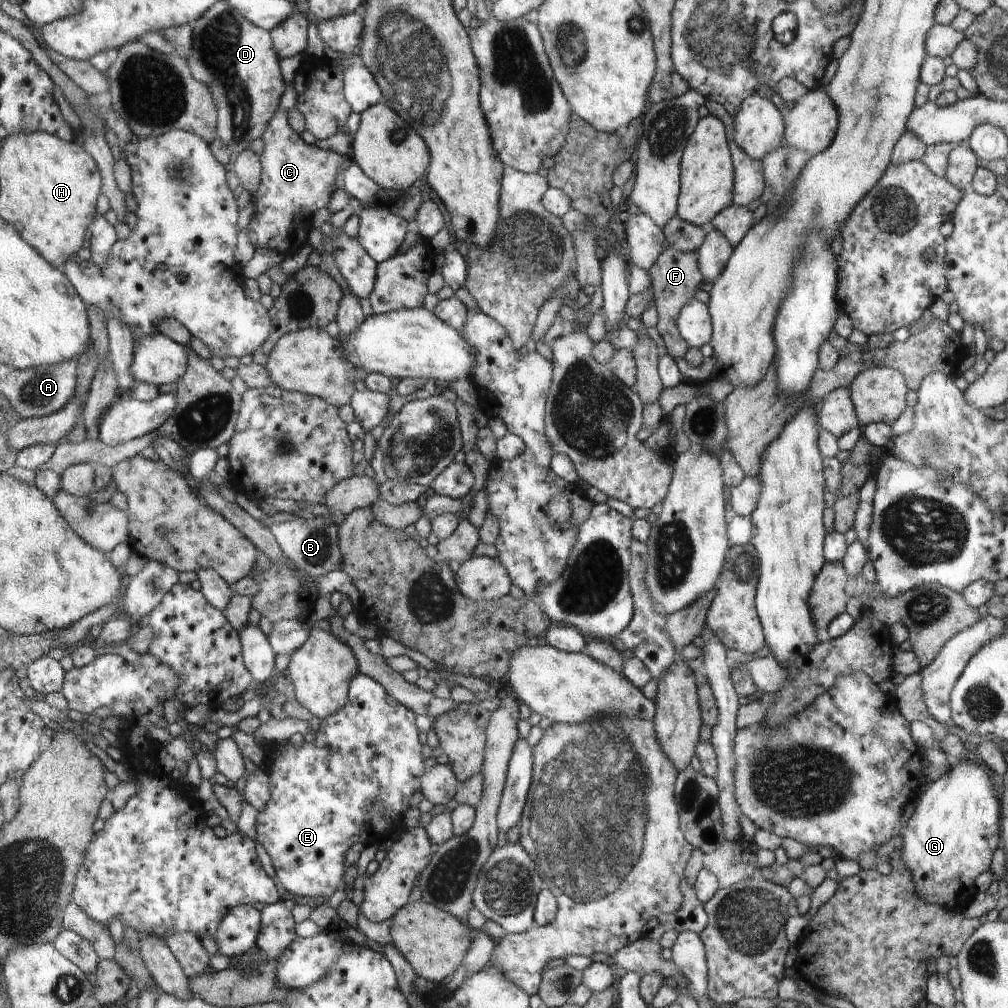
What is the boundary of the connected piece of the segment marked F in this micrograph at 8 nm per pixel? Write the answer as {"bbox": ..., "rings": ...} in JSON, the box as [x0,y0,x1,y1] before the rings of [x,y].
{"bbox":[649,247,706,359],"rings":[[[668,247],[656,259],[656,262],[649,268],[652,277],[653,302],[656,303],[658,322],[656,330],[662,336],[667,354],[676,359],[684,358],[690,349],[689,343],[679,331],[678,318],[687,303],[695,299],[696,291],[702,289],[701,284],[706,284],[705,276],[699,269],[699,254],[697,251],[683,253]]]}

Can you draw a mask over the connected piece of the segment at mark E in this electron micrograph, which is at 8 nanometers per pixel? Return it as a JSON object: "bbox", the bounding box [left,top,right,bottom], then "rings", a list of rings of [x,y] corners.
{"bbox":[256,674,424,898],"rings":[[[358,674],[357,677],[350,684],[349,689],[349,702],[344,708],[337,710],[336,713],[323,718],[320,721],[318,730],[315,732],[316,740],[313,743],[303,746],[293,746],[291,742],[286,742],[284,747],[280,747],[279,755],[274,759],[272,763],[272,772],[268,774],[272,787],[270,792],[272,795],[268,800],[268,806],[257,814],[256,823],[256,840],[260,841],[260,844],[264,846],[268,856],[272,861],[272,868],[280,881],[280,884],[284,886],[284,890],[287,890],[291,897],[293,896],[320,896],[327,898],[342,884],[342,876],[344,876],[344,859],[348,848],[355,842],[362,842],[362,844],[371,845],[372,843],[378,844],[382,839],[387,838],[392,832],[396,833],[401,831],[404,826],[396,826],[402,824],[402,816],[404,812],[408,810],[408,802],[410,802],[410,796],[414,794],[414,790],[421,786],[421,776],[424,774],[424,760],[422,760],[422,754],[420,754],[420,742],[418,742],[418,730],[416,730],[415,712],[410,710],[409,707],[405,707],[402,703],[399,703],[393,695],[389,694],[389,691],[377,683],[374,679],[367,677],[363,674]]]}

